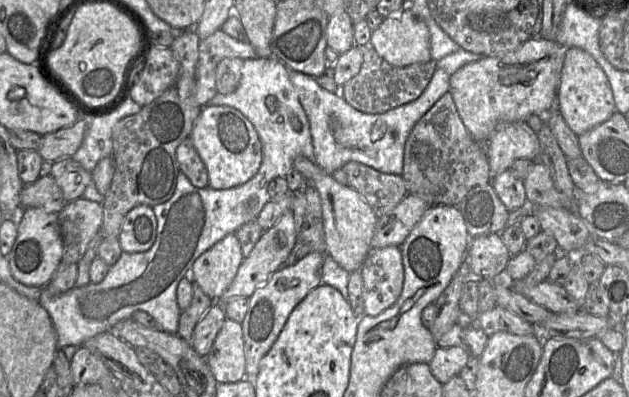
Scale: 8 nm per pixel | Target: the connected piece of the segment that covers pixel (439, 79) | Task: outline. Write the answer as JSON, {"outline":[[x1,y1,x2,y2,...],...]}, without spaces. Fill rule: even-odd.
{"outline":[[436,68,428,86,416,100,383,114,369,114,348,104,340,92,333,93,322,88,316,78,290,70,290,80,309,121,313,160,329,174,350,161,356,161,382,173,401,175,406,139,421,117,450,90,450,77,443,69],[377,121,385,123,387,130,382,138,374,141,371,132]]}

